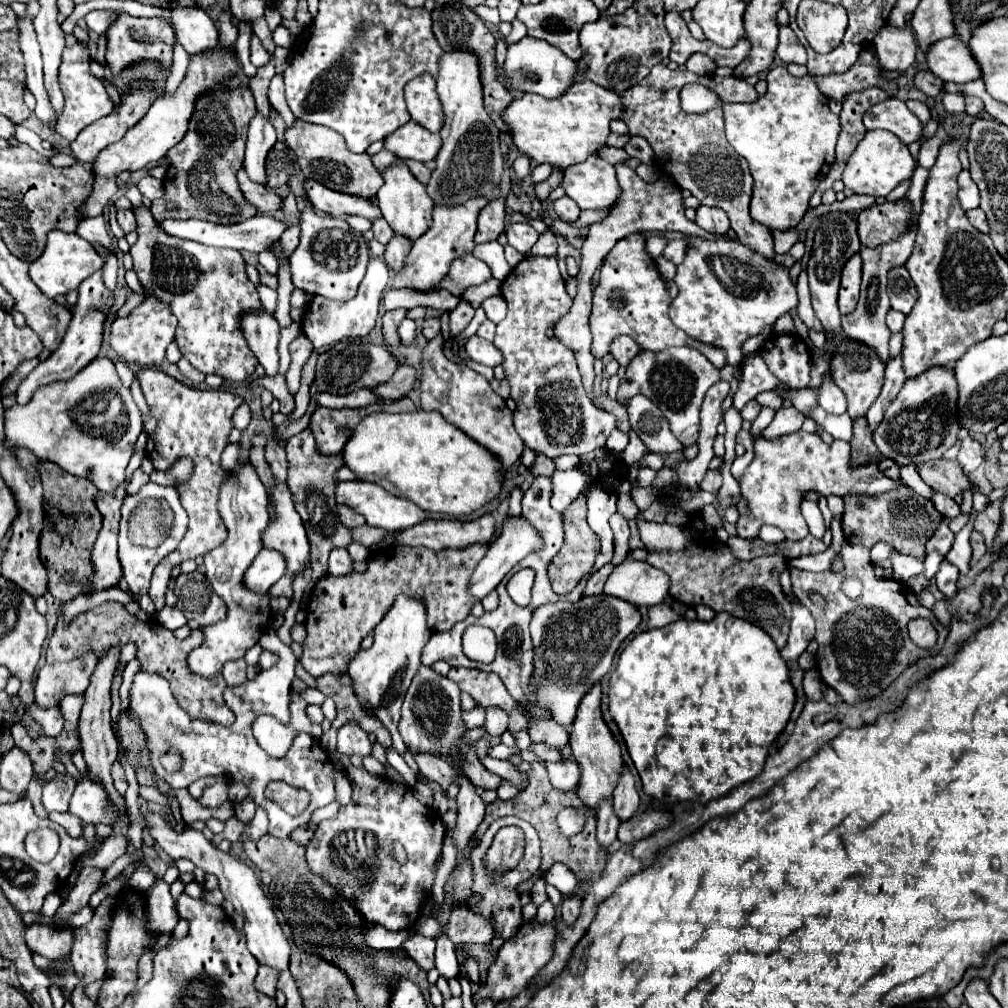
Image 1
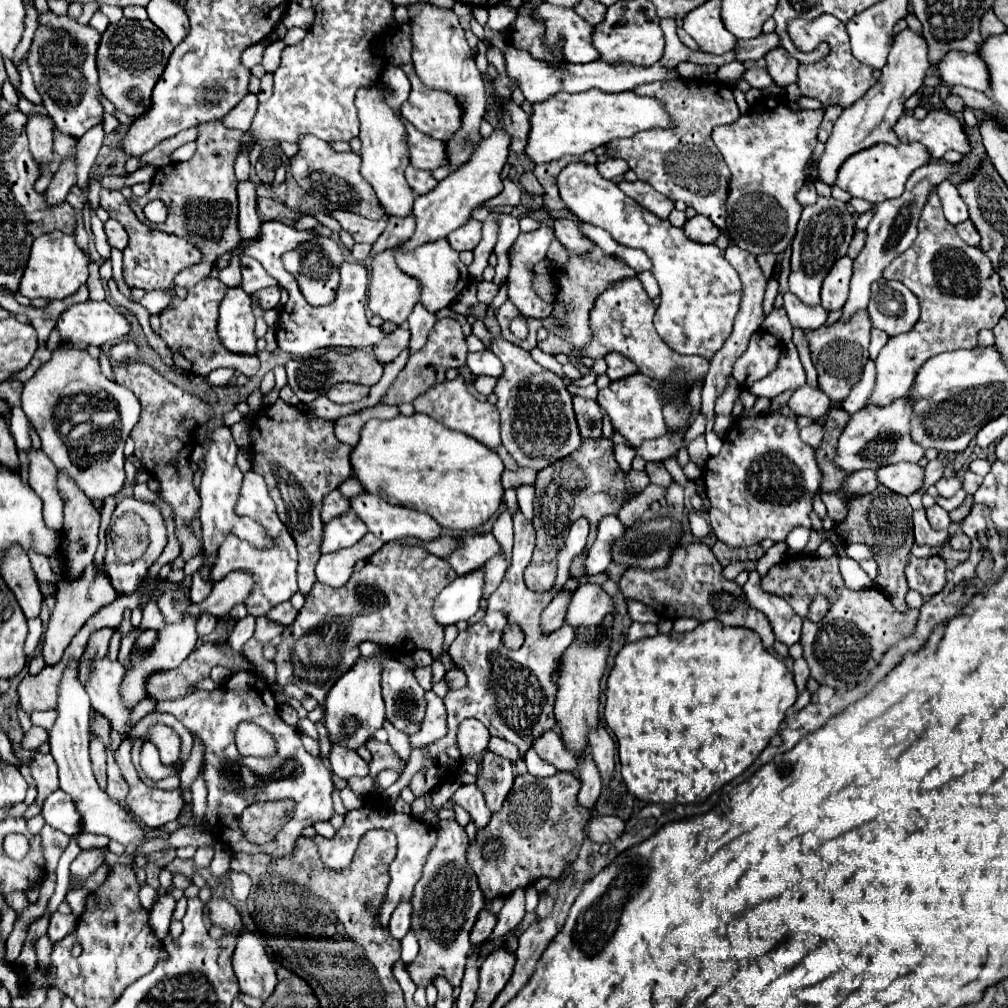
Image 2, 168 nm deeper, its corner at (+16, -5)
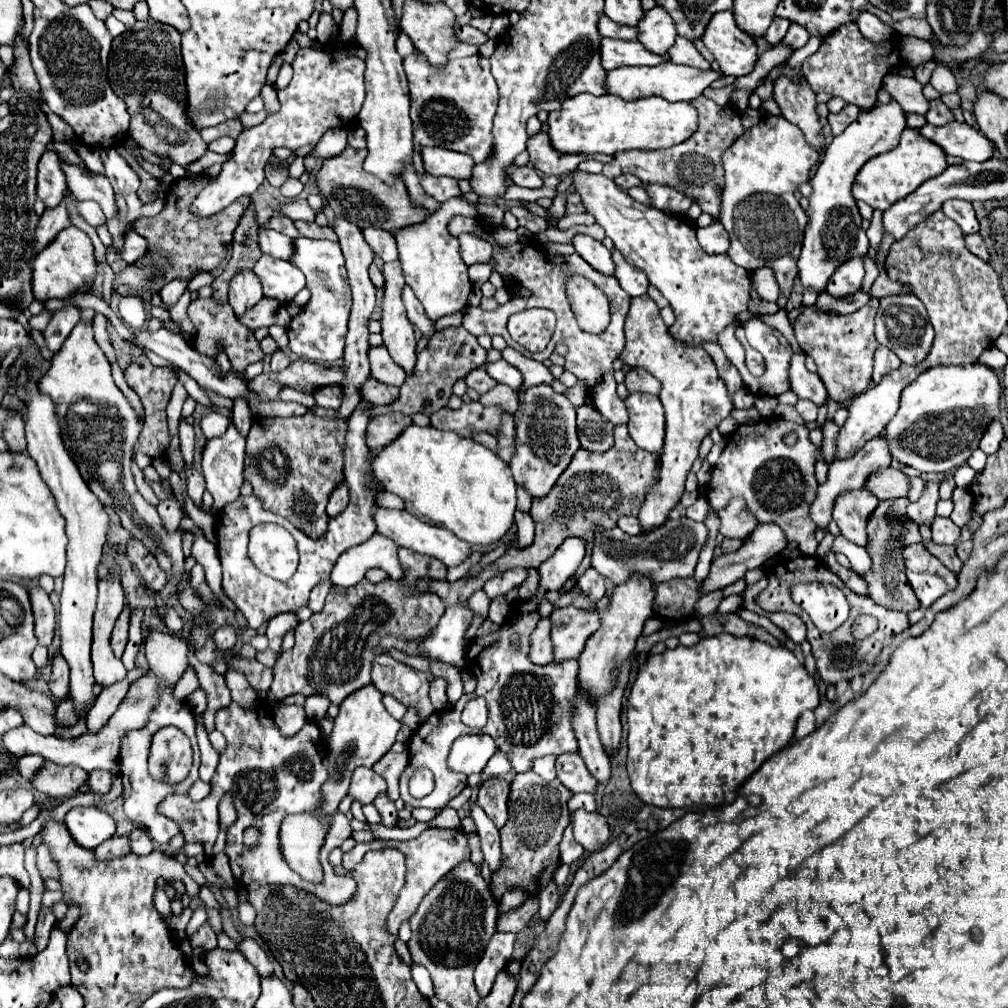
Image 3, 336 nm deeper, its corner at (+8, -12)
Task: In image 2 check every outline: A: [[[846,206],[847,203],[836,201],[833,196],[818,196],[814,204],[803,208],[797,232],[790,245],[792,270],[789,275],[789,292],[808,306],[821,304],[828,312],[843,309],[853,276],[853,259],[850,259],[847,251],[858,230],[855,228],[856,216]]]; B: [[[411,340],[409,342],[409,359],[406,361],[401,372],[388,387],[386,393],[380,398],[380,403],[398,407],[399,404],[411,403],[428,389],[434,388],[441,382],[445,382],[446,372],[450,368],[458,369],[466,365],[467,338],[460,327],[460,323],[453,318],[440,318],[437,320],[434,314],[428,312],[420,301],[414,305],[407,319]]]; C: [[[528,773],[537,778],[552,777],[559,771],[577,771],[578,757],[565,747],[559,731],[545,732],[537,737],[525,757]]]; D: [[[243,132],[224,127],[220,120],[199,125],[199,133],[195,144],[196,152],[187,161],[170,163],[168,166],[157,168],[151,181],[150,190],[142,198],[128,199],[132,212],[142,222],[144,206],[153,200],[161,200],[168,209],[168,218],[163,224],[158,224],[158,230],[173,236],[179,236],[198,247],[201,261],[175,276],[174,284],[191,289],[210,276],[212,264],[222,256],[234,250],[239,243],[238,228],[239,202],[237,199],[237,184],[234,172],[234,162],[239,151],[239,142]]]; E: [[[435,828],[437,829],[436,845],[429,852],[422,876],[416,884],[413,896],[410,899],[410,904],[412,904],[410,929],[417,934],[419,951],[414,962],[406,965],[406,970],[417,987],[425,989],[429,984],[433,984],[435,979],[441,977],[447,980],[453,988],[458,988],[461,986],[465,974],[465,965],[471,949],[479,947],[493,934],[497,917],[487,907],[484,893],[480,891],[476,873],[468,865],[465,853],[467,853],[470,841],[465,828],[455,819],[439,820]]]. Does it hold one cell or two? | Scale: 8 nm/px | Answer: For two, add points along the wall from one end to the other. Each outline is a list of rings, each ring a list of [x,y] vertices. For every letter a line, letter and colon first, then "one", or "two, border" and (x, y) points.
A: two, border (847, 255), (840, 257), (823, 278), (820, 288), (821, 303)
B: two, border (437, 320), (430, 328), (426, 341), (416, 351), (409, 353)
C: two, border (533, 747), (542, 758), (559, 770)
D: one
E: two, border (486, 907), (479, 912), (475, 924), (469, 933), (469, 941), (473, 946)

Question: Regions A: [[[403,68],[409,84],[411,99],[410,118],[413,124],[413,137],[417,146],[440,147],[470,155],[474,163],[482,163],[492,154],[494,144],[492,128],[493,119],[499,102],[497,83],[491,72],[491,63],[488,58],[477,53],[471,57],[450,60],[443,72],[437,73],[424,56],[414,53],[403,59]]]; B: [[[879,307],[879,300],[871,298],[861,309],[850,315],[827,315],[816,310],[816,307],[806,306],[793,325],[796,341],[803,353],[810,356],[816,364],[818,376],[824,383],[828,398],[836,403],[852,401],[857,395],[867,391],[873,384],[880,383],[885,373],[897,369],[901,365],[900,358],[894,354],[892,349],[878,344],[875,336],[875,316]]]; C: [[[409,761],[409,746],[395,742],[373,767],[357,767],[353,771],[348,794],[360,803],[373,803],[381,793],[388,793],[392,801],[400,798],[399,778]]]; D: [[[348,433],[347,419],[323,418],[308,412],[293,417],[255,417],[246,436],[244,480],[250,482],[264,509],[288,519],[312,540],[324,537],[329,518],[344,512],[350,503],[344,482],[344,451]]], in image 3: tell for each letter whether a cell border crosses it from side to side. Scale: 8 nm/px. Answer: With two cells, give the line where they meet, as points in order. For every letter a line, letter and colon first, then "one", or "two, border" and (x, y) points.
A: one
B: two, border (879, 344), (874, 350), (872, 358), (871, 380), (873, 383)
C: two, border (370, 768), (385, 781), (386, 791)
D: two, border (343, 482), (329, 495), (325, 506), (325, 512), (329, 517)

